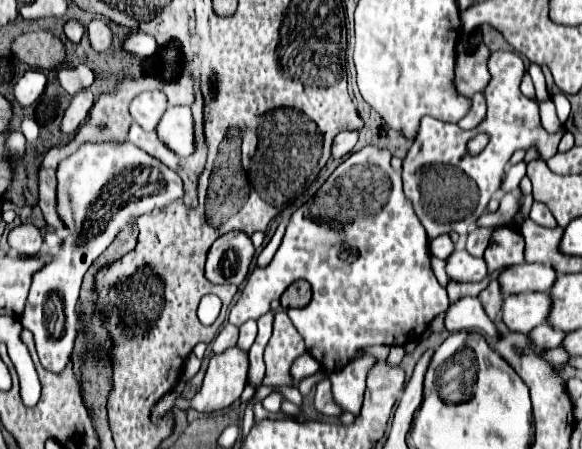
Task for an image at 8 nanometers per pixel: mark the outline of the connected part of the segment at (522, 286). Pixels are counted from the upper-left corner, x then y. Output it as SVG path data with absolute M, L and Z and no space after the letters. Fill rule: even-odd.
M521 263L499 273L497 281L503 295L515 293L547 293L555 283L557 273L547 263Z

